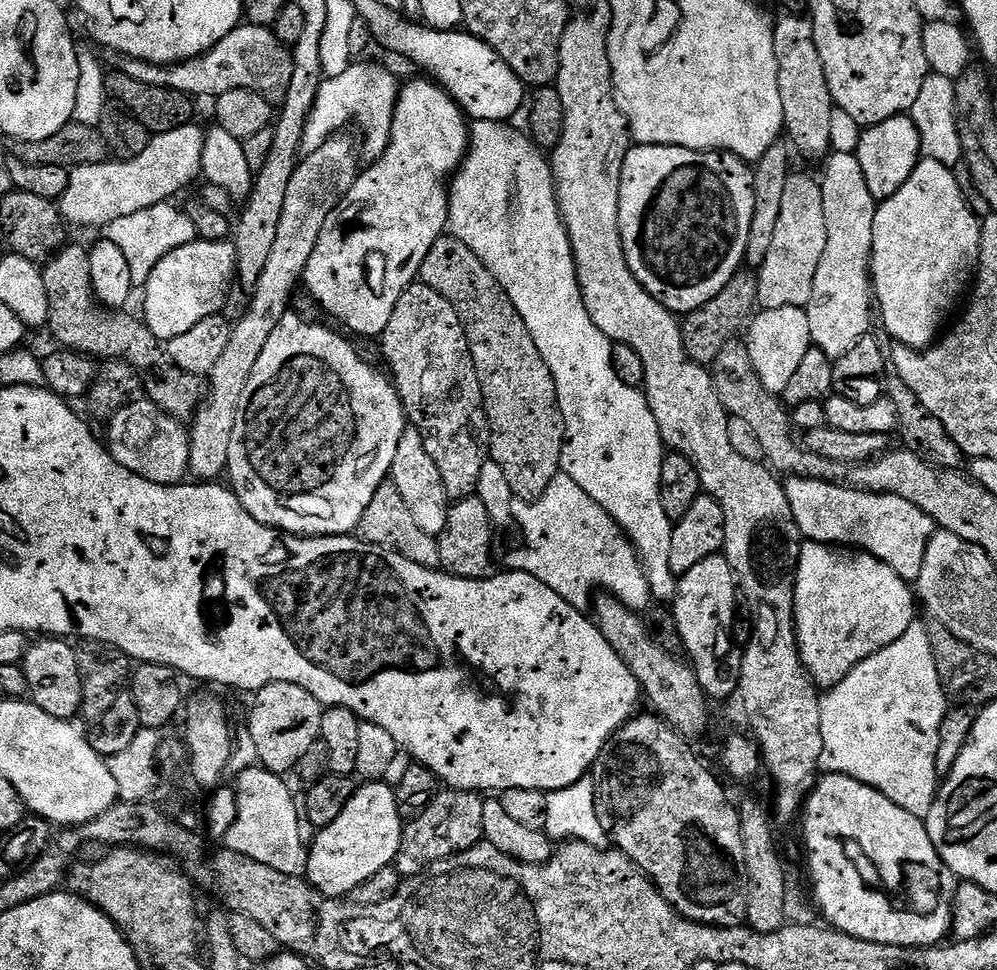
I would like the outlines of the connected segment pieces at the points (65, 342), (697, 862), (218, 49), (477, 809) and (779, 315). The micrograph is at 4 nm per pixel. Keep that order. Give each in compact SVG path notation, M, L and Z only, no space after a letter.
M69 243L43 265L48 299L47 331L52 331L61 349L80 352L105 362L122 360L139 374L143 395L174 419L191 421L206 400L205 377L195 376L172 364L165 345L148 329L143 319L127 316L124 310L109 310L96 299L90 278L90 258L85 245Z
M637 714L622 725L616 733L606 742L606 746L598 754L592 766L590 779L596 784L596 809L598 822L602 822L602 830L606 830L609 841L621 852L634 861L656 884L656 889L682 914L687 920L699 924L714 924L717 928L738 928L745 923L744 915L744 859L742 858L742 826L740 825L740 809L735 803L728 801L722 785L716 781L716 776L696 757L696 752L691 748L689 741L681 736L672 725L667 724L655 714Z
M247 22L226 34L226 38L222 38L222 42L214 45L209 52L193 60L183 60L181 64L151 64L129 56L120 56L117 61L115 71L135 78L137 82L146 82L146 86L162 86L184 92L189 98L215 98L239 88L254 90L269 98L280 98L290 86L291 74L294 73L289 45L283 44L271 27Z
M441 790L426 806L426 810L416 813L405 823L404 833L398 846L394 866L400 871L401 877L411 878L419 876L432 864L457 856L475 844L484 840L482 826L482 810L485 797L478 792L457 792L455 790Z
M794 306L757 311L747 325L746 343L750 362L754 362L754 370L758 370L758 378L762 378L762 386L766 386L766 390L773 394L784 393L790 377L798 371L806 350L814 347L807 311Z

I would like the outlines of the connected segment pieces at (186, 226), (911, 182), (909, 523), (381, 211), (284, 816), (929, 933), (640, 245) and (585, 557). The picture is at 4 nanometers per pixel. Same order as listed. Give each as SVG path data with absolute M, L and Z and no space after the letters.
M165 202L160 205L158 214L141 214L127 220L115 220L106 226L106 239L114 242L118 250L122 250L126 263L130 265L133 289L143 289L154 266L158 266L158 262L166 258L166 254L187 244L193 244L198 238L194 230L194 222L190 222L187 211L183 207L175 208L174 205L175 203Z
M921 159L914 174L906 178L902 190L879 201L874 218L870 275L879 315L880 312L884 315L884 328L895 343L917 350L931 348L936 343L945 327L944 319L955 310L964 287L966 292L973 283L976 265L980 263L981 223L981 217L970 210L956 181L955 171L933 160Z
M789 476L783 481L783 486L786 498L790 500L790 510L794 512L794 522L798 522L798 530L805 541L847 546L868 552L886 566L890 566L890 570L894 570L894 574L898 574L903 580L915 582L919 578L926 556L926 546L938 529L930 514L918 510L914 502L906 502L906 498L898 498L889 492L864 492L843 482L805 476Z
M428 78L420 79L424 80L412 80L401 87L386 150L367 165L365 172L363 169L357 175L354 186L350 186L340 205L326 218L326 226L318 234L318 246L314 246L310 262L306 262L302 284L308 287L307 295L338 323L360 336L383 336L386 326L390 326L390 314L398 306L398 298L402 298L411 284L417 283L430 246L445 235L450 181L468 154L470 124L463 108L439 84Z
M259 766L246 769L235 779L238 810L234 824L222 838L223 847L238 854L246 854L246 858L254 858L254 862L262 862L262 866L270 866L282 874L304 876L308 870L308 848L300 833L302 812L297 797L296 800L292 797L292 792L284 781L287 779Z
M833 772L821 775L808 793L802 809L804 818L804 848L808 851L808 876L812 879L812 896L820 907L820 912L825 916L831 927L840 932L853 935L854 938L865 939L866 942L882 943L886 946L898 947L934 947L939 945L952 931L952 903L956 893L958 878L946 866L946 862L940 860L938 850L934 842L930 842L927 823L921 817L909 814L902 810L902 806L894 806L886 794L866 786L849 776L834 774Z
M636 144L629 147L624 165L622 166L622 178L620 179L620 201L618 202L618 222L620 223L620 237L626 254L626 262L638 278L638 282L652 296L656 297L662 306L677 314L687 314L706 306L710 298L714 298L724 289L726 282L735 272L741 271L745 263L744 255L748 249L750 238L750 222L754 218L754 172L749 161L740 160L729 152L699 152L689 148L678 146L666 146L665 144Z
M558 474L537 500L513 499L512 519L518 528L520 524L524 545L509 558L507 567L538 578L538 582L550 586L554 594L566 598L570 606L587 609L587 604L589 603L589 607L593 603L592 591L595 588L601 588L604 591L601 593L633 610L641 610L640 608L644 607L647 609L653 603L654 597L644 573L644 564L640 561L635 546L618 526L615 518L606 510L602 510L602 506L598 506L598 502L594 502L594 498L590 498L590 494L586 494L586 490L582 490L582 486L574 482L574 478Z

